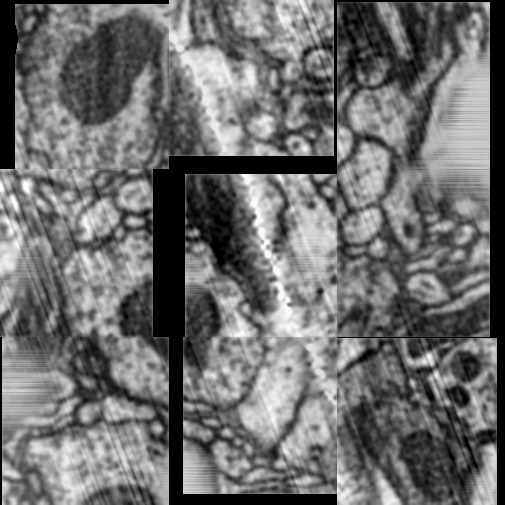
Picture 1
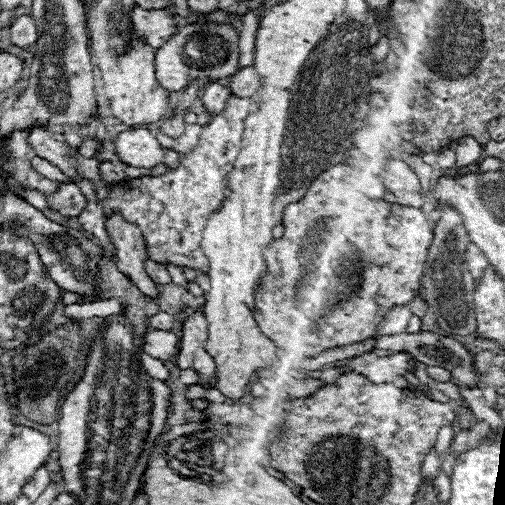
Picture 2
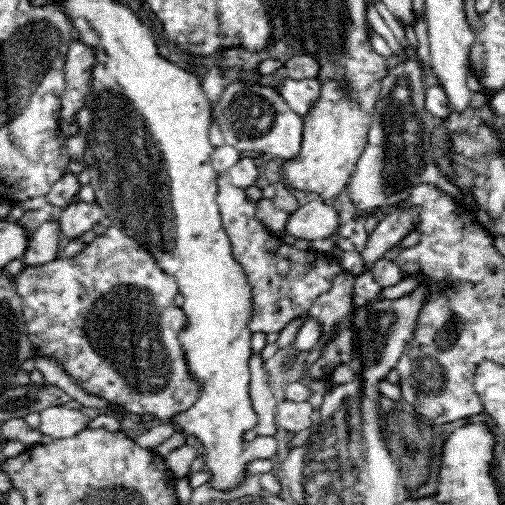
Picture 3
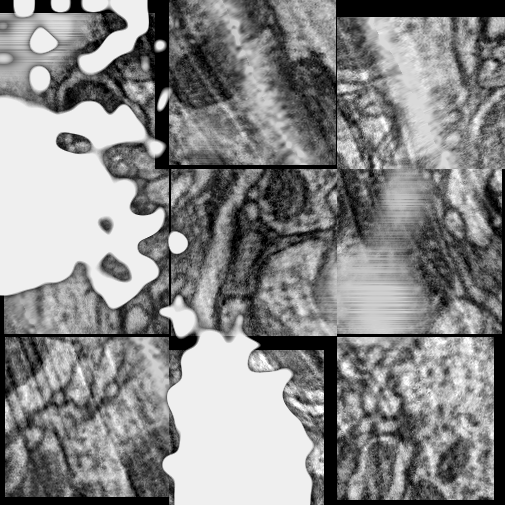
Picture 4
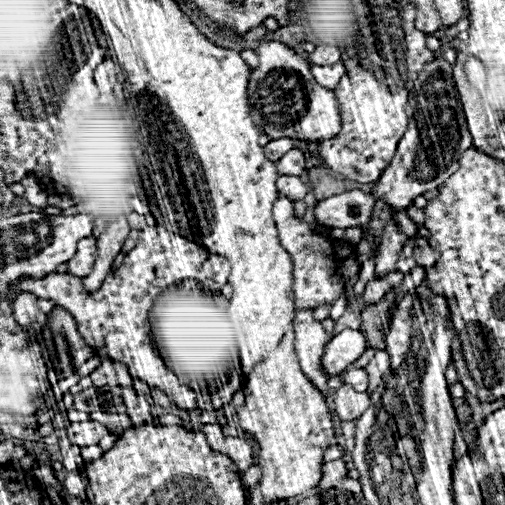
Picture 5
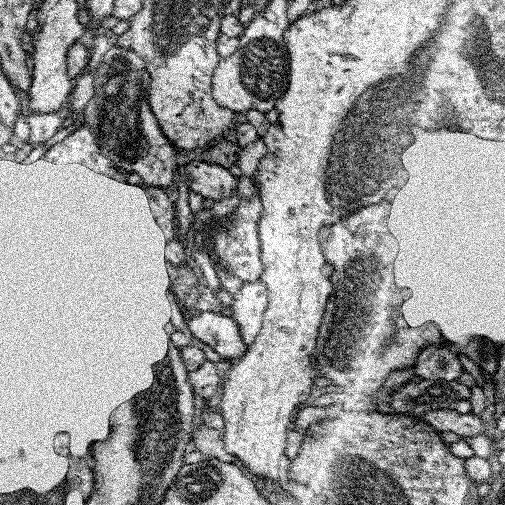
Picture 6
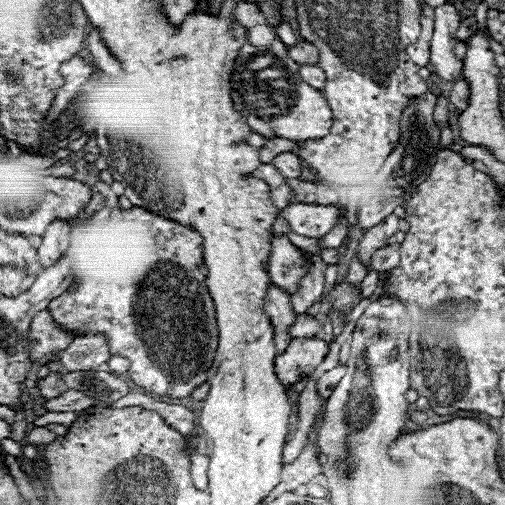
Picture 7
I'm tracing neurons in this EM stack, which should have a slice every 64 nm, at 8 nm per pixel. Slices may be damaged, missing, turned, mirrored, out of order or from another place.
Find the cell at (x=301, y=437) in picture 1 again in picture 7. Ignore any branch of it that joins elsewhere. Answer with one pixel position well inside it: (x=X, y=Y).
(x=279, y=310)

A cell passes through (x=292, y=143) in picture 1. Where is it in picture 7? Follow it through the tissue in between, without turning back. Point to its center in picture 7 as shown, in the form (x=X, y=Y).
(x=290, y=168)

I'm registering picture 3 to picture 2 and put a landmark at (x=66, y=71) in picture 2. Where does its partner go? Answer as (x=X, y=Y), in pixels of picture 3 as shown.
(x=393, y=144)

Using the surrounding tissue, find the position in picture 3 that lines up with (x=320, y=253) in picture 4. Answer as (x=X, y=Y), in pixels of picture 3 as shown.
(x=481, y=441)

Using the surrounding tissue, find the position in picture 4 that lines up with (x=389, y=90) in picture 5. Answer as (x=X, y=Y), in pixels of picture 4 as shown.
(x=371, y=240)

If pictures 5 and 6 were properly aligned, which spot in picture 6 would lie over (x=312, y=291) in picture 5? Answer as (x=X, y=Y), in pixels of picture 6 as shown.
(x=240, y=270)

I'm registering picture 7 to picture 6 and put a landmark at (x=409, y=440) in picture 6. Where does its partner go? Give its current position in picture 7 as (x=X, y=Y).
(x=99, y=427)

